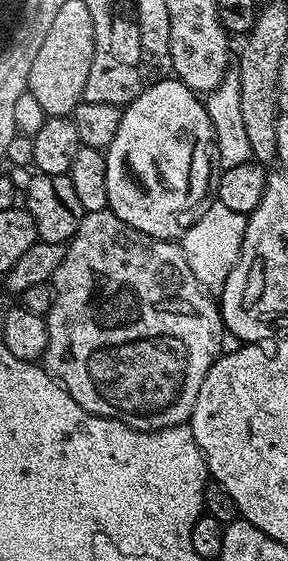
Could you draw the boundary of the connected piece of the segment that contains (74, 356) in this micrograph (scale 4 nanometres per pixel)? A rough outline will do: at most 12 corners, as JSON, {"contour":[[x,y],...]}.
{"contour":[[84,213],[42,365],[86,411],[191,418],[219,304],[184,250]]}

